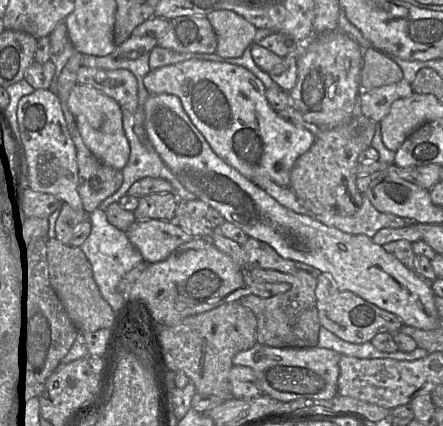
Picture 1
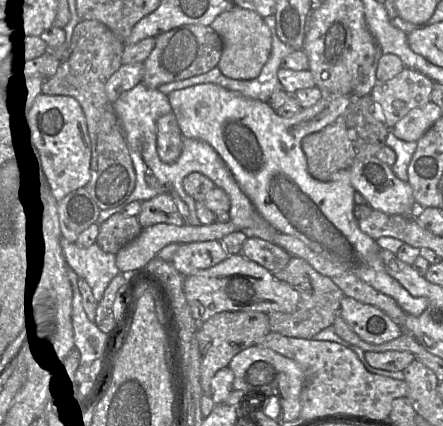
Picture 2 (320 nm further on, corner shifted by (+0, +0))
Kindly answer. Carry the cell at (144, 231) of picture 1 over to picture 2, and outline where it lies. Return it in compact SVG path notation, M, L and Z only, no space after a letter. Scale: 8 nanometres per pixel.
M209 240L180 244L171 262L186 277L213 267L228 256L220 241Z

